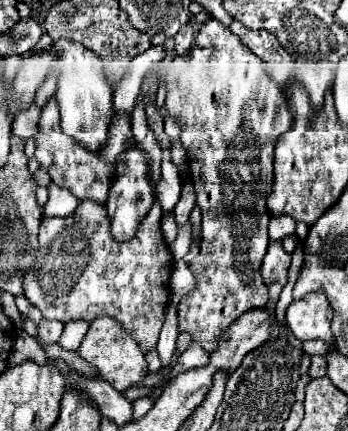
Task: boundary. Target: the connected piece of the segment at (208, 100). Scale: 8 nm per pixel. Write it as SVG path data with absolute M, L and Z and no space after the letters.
M215 18L201 24L187 56L175 56L165 84L165 106L181 122L181 144L187 150L197 206L203 212L199 256L189 264L197 284L195 292L177 306L179 332L189 332L199 346L213 352L215 338L225 334L243 312L261 308L269 300L259 266L269 244L267 198L273 186L273 148L277 136L291 128L293 116L285 88Z

